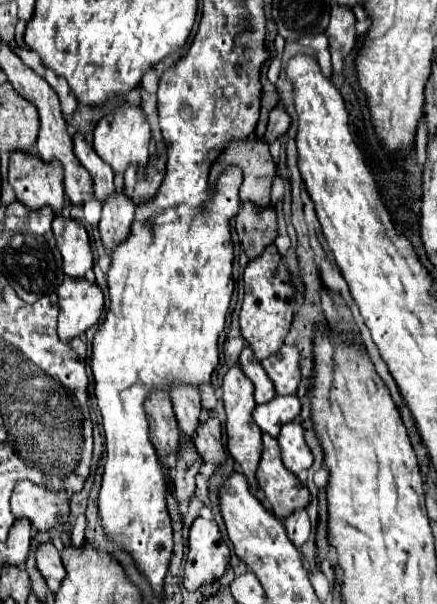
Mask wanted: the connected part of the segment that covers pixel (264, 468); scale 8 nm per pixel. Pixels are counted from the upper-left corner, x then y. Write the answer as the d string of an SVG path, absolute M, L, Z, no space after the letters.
M263 433L263 453L255 479L279 519L285 519L293 511L307 507L307 503L311 501L311 495L303 487L303 483L285 469L277 439L267 433Z

